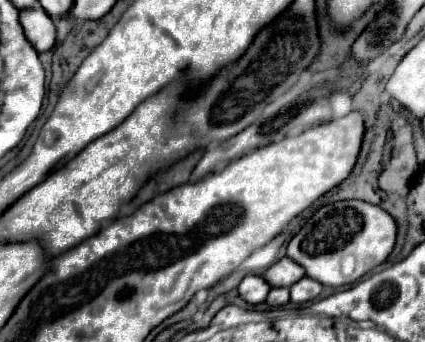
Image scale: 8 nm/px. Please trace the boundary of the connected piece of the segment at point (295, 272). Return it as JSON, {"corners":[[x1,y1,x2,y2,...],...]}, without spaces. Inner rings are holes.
{"corners":[[284,256,274,266,270,266,262,276,270,286,292,286,300,278,304,278,304,268,296,264,292,258]]}

